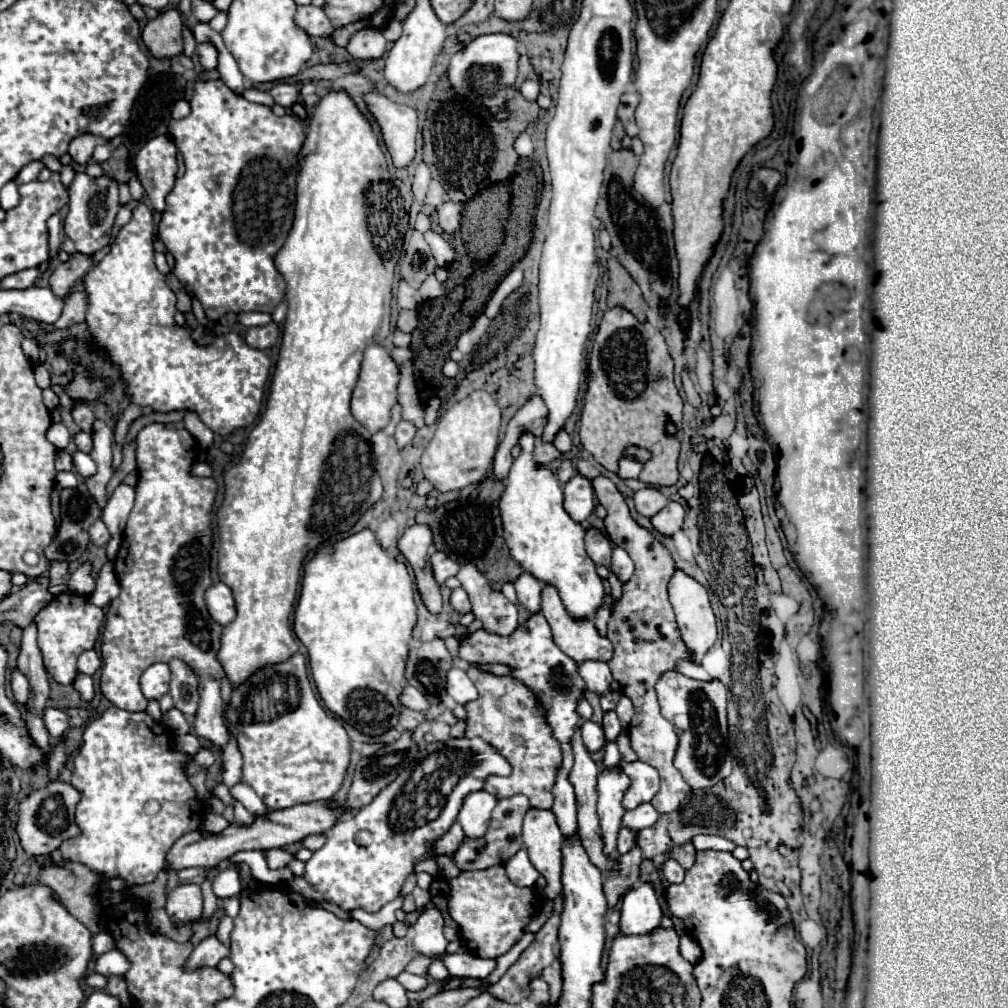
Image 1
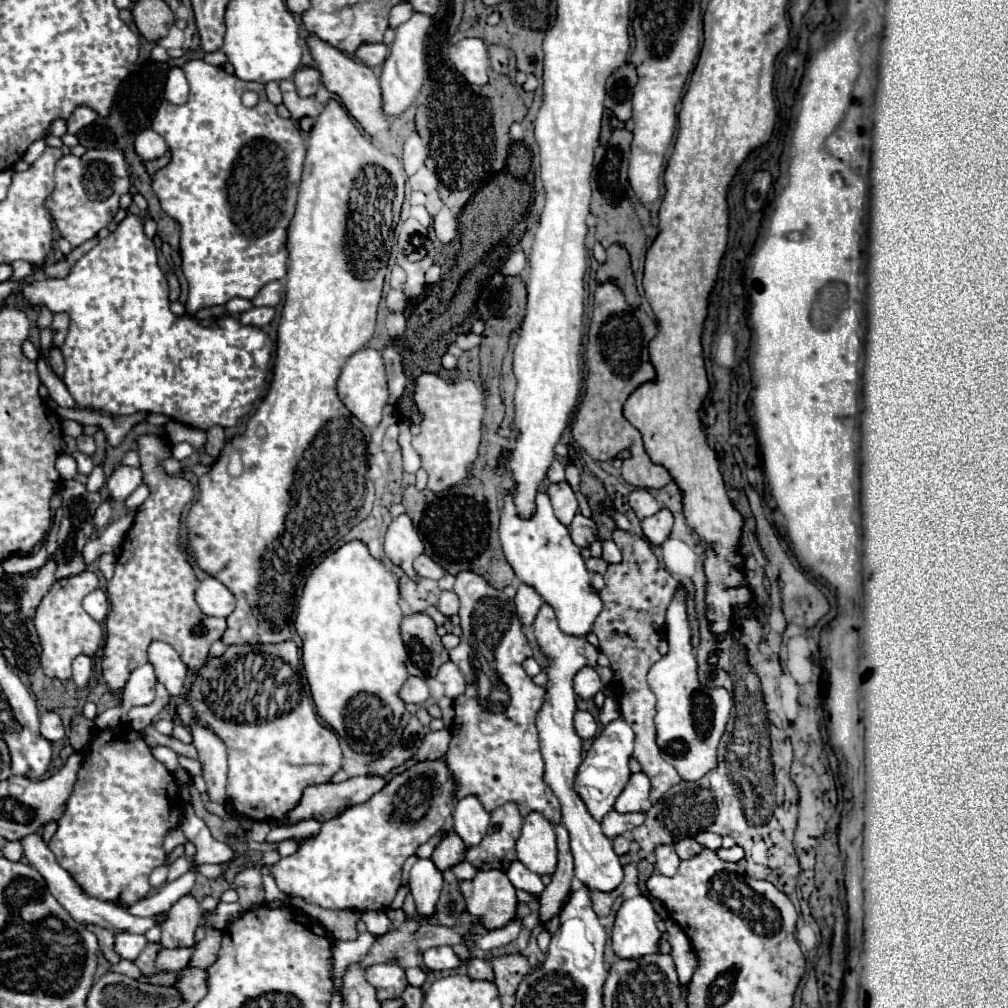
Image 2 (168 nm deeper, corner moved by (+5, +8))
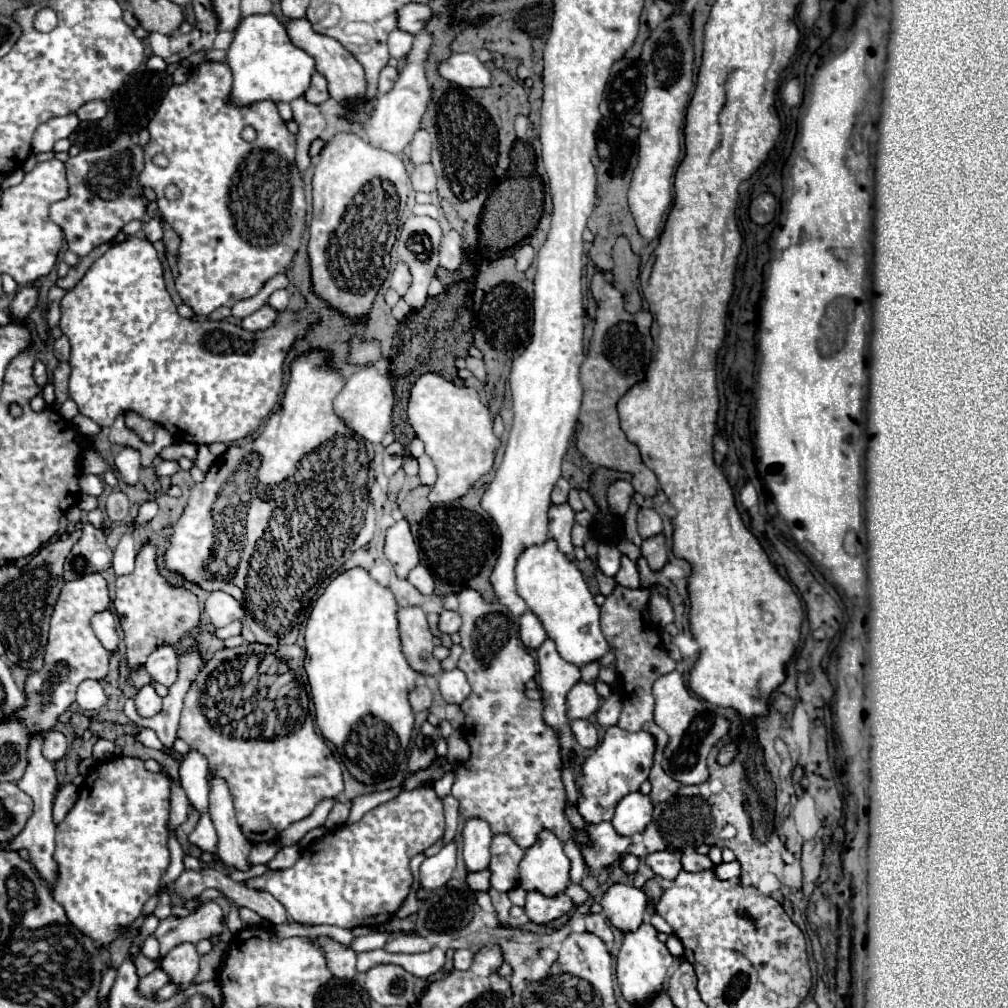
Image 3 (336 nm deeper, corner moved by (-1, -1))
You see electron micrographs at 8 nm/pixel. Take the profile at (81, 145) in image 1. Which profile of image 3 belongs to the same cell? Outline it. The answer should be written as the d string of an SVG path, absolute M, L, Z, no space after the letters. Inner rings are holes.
M93 100L93 102L87 102L83 104L79 110L77 110L77 118L81 122L95 122L99 118L103 118L107 114L107 104L105 102L99 102L99 100Z

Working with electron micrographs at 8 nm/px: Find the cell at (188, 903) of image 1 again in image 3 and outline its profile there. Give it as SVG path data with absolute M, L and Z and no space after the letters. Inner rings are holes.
M183 942L183 946L175 946L163 960L161 968L177 982L181 988L187 988L199 972L199 954L195 944Z

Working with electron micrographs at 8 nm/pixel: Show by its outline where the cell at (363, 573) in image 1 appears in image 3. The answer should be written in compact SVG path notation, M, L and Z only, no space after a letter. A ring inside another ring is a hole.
M351 568L347 572L341 572L337 578L333 578L329 582L329 586L325 588L325 592L317 598L313 610L311 610L311 616L307 620L307 628L305 628L305 662L304 668L309 676L309 686L311 686L311 696L313 696L313 702L315 702L315 714L317 714L317 726L321 730L321 734L333 742L337 746L337 752L343 760L343 764L347 766L347 770L363 784L377 784L377 782L383 782L387 778L393 778L399 770L405 770L405 764L407 764L407 746L409 746L409 738L413 732L413 710L409 706L409 692L415 688L415 682L417 682L417 672L411 670L407 658L403 656L403 650L401 650L401 642L399 642L399 620L397 620L397 602L395 602L395 596L393 592L387 588L387 586L381 586L379 582L375 582L369 572L365 568Z

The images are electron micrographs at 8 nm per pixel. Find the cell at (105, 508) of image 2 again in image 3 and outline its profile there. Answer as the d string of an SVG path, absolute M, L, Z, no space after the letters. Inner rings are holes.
M123 492L109 494L105 506L107 506L107 518L111 522L123 522L129 516L129 508L131 508L131 504Z

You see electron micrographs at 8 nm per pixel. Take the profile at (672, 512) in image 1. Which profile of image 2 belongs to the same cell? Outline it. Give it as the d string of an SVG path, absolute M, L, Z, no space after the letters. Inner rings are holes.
M661 509L653 517L647 517L641 521L641 529L653 545L661 545L669 537L671 527L673 527L673 515L669 509Z

